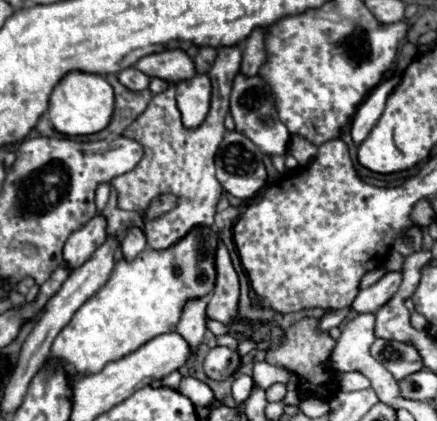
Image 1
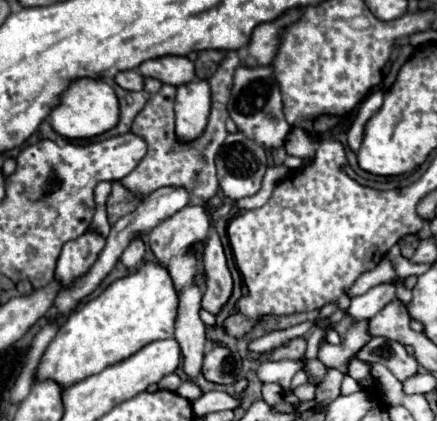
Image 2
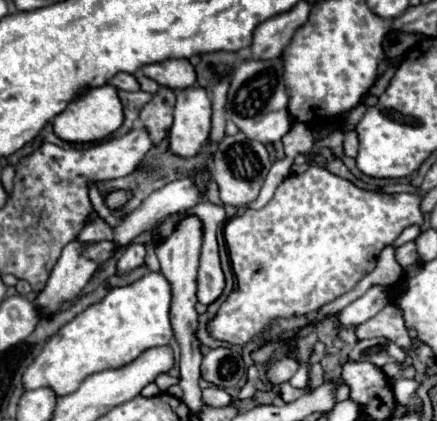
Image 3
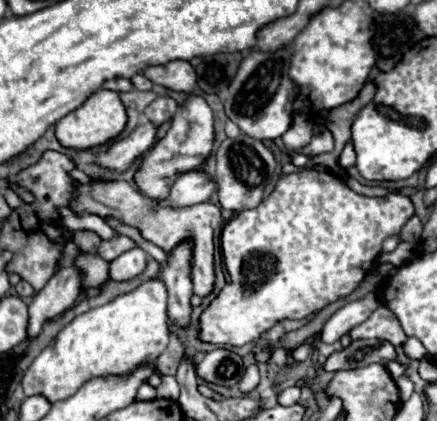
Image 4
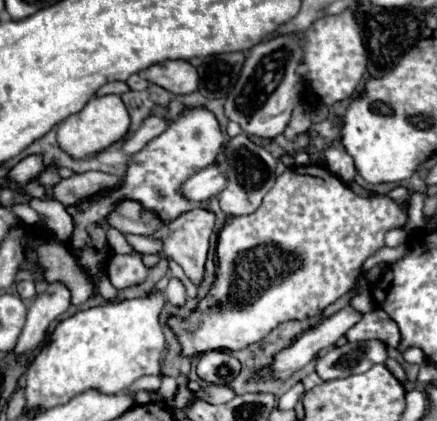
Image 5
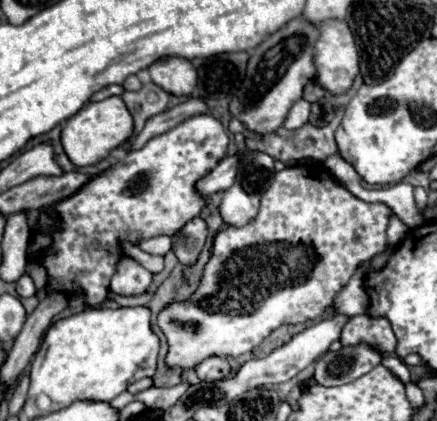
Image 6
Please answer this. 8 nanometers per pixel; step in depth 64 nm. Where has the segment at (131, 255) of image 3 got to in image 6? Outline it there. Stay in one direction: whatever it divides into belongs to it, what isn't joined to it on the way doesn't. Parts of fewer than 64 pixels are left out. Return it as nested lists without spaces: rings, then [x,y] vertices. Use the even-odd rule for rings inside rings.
[[[124,258],[118,264],[116,274],[112,276],[110,290],[120,296],[140,296],[148,290],[150,280],[152,280],[152,274],[146,268],[142,268],[132,258]]]

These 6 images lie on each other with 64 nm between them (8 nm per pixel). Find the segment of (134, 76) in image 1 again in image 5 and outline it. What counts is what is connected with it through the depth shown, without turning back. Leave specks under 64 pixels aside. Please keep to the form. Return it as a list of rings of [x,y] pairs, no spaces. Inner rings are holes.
[[[108,82],[96,94],[106,96],[106,94],[124,94],[124,92],[128,92],[128,86],[124,82]]]

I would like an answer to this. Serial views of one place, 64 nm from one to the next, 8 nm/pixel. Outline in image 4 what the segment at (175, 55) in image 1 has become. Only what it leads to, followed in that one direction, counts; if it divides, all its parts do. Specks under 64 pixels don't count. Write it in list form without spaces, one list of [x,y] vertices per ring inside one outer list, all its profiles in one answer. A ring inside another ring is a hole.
[[[172,60],[162,66],[150,66],[144,76],[174,92],[192,92],[196,88],[196,72],[186,60]]]

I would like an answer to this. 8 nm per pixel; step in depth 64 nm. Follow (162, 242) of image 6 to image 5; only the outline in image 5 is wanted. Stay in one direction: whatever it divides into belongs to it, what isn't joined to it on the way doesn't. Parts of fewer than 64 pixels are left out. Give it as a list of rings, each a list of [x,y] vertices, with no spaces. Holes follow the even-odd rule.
[[[128,234],[126,240],[132,244],[134,250],[144,252],[144,254],[146,254],[146,252],[148,252],[148,254],[162,254],[162,252],[164,252],[164,244],[162,244],[162,240],[158,240],[158,238],[132,236],[132,234]]]

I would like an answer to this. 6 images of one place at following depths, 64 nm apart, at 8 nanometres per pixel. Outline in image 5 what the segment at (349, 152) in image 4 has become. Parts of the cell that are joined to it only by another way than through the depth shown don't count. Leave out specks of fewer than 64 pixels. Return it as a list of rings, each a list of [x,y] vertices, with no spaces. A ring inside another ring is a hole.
[[[332,148],[332,150],[326,150],[324,152],[324,162],[328,166],[328,170],[332,174],[336,174],[342,182],[350,184],[356,176],[356,170],[354,170],[354,162],[352,158],[344,152],[344,148]]]

